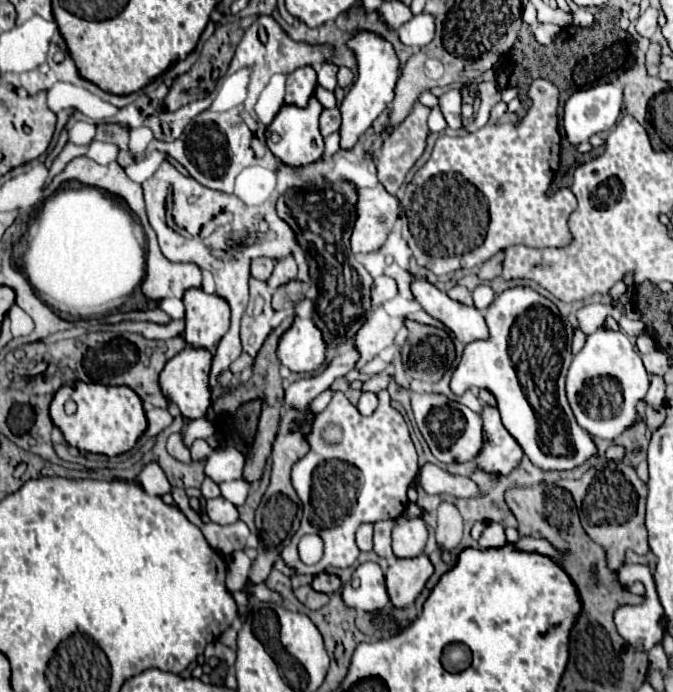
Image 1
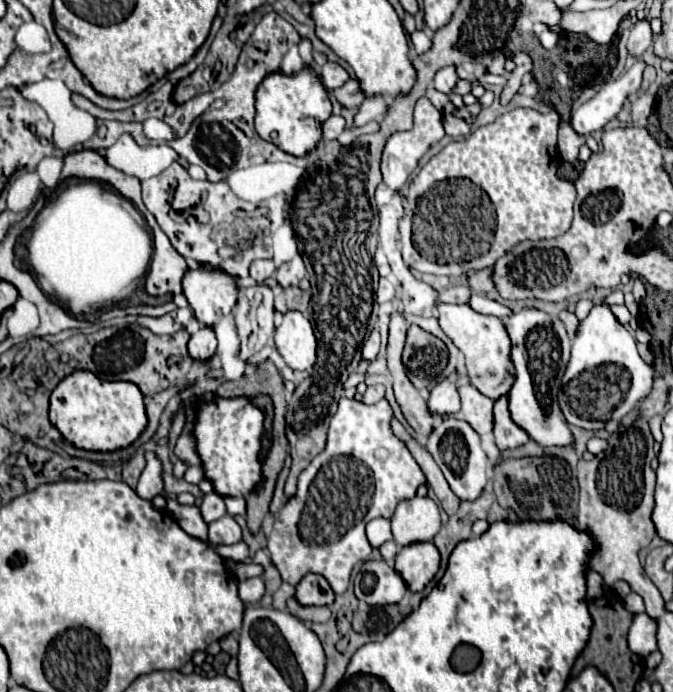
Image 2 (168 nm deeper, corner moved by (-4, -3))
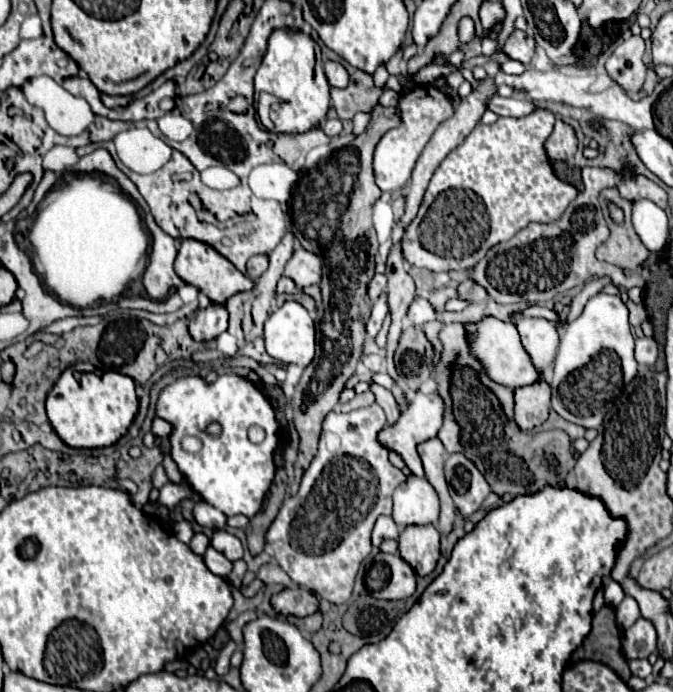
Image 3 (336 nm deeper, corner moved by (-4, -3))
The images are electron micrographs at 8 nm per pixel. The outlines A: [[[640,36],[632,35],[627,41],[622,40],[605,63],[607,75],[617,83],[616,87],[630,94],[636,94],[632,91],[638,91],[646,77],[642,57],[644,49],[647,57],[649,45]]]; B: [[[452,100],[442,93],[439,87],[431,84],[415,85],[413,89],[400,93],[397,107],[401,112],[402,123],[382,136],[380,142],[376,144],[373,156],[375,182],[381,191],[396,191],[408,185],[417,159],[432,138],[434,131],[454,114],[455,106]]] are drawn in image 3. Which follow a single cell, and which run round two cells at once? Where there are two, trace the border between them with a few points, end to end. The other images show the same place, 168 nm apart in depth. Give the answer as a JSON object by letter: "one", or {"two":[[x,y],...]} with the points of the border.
{"A":"one","B":"one"}

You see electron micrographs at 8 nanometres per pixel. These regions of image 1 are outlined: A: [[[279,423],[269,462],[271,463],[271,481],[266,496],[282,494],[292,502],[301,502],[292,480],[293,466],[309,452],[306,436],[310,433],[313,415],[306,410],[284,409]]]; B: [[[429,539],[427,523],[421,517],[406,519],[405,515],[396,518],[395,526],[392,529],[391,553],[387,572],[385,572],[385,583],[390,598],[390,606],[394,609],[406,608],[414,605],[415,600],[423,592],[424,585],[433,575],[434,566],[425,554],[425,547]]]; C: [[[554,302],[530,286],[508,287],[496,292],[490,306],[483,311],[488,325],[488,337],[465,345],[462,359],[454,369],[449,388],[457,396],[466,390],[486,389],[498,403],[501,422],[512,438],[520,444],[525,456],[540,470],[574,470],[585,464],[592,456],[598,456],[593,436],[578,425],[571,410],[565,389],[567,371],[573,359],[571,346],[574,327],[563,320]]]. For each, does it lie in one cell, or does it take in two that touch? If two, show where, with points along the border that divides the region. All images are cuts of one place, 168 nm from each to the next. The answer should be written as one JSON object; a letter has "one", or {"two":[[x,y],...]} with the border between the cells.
{"A":"one","B":{"two":[[424,553],[422,552],[414,557],[392,558]]},"C":"one"}

